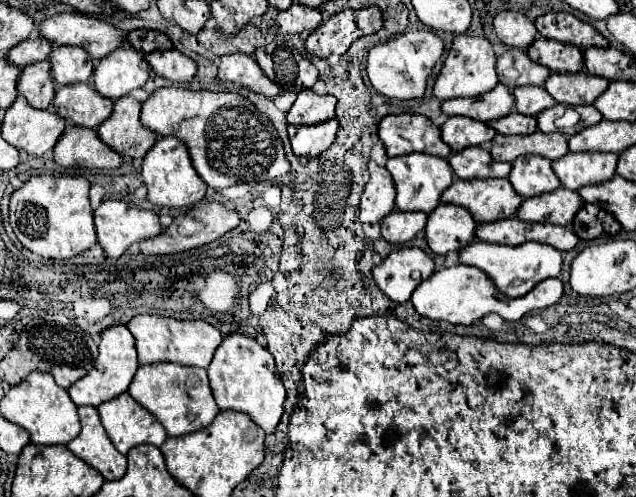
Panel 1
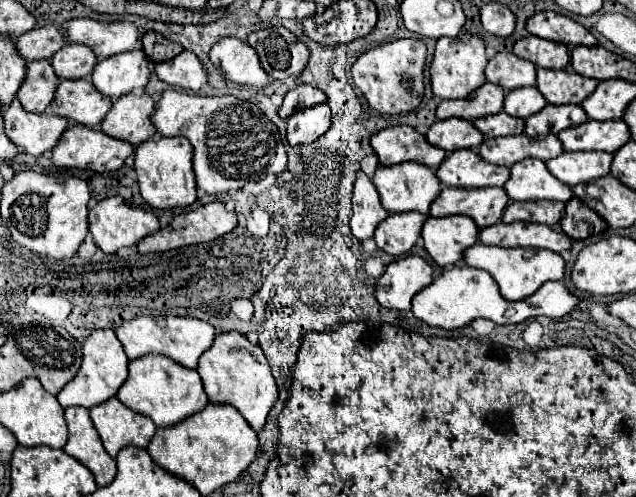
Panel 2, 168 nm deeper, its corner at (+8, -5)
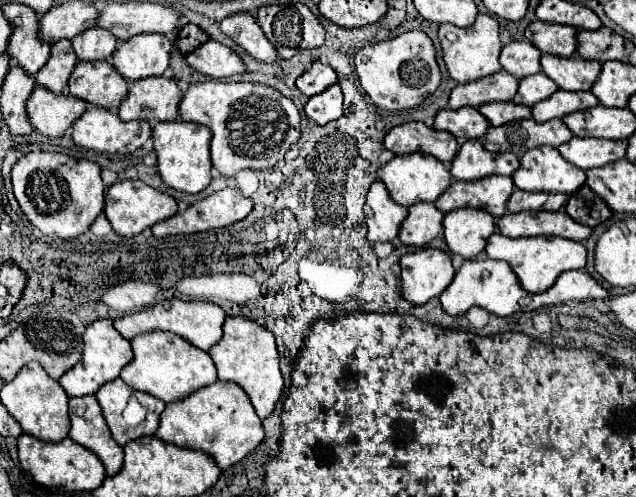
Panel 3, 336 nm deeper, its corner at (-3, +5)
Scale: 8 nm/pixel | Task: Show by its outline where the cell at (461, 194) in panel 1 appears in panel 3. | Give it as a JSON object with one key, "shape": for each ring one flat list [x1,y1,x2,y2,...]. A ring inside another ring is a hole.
{"shape":[[488,176,474,182,452,182,446,192,434,202,440,212,452,212,464,206,490,212,494,218,506,214,506,202,514,192,514,182,508,176]]}

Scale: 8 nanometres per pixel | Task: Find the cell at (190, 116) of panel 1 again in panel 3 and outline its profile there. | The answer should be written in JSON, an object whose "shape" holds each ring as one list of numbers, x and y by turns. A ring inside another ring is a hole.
{"shape":[[204,80,192,84,180,102,180,118,212,130,210,156,222,176,236,176,244,168,272,168,300,138,296,104,266,84]]}

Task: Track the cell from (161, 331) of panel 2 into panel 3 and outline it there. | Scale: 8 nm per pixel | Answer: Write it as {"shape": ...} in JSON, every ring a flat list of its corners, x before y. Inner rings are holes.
{"shape":[[172,298,172,300,162,300,162,302,158,302,158,304,154,304,146,310,140,310,136,314,114,318,114,328,128,340,132,336,138,336,142,332,152,332,152,330,178,332,184,340,198,346,200,350,210,350,222,338,224,318,226,318,226,314,218,304,212,304,212,302,184,302,184,300]]}

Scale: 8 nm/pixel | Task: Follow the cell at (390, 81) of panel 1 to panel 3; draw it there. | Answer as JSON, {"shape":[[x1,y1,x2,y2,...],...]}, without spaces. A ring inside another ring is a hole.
{"shape":[[404,32,392,40,368,44,356,54,354,64,364,92,378,108,388,112,400,112,418,106,440,84,436,50,424,32]]}

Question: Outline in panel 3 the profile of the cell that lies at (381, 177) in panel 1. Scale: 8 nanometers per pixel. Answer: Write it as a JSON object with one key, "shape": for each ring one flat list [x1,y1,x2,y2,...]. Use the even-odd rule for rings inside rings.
{"shape":[[376,180,366,196,364,214,368,226,368,240,372,244,392,242,400,232,400,224,408,216,408,208,396,204,388,196,388,190,380,184,380,180]]}

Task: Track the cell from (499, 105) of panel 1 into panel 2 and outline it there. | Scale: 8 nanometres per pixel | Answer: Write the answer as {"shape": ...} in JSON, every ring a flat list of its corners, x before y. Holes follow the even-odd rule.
{"shape":[[485,82,479,90,475,90,469,98,461,100,443,100,437,106,437,118,463,118,473,122,475,118,485,118,499,114,503,108,505,92,501,86,495,86,491,82]]}

